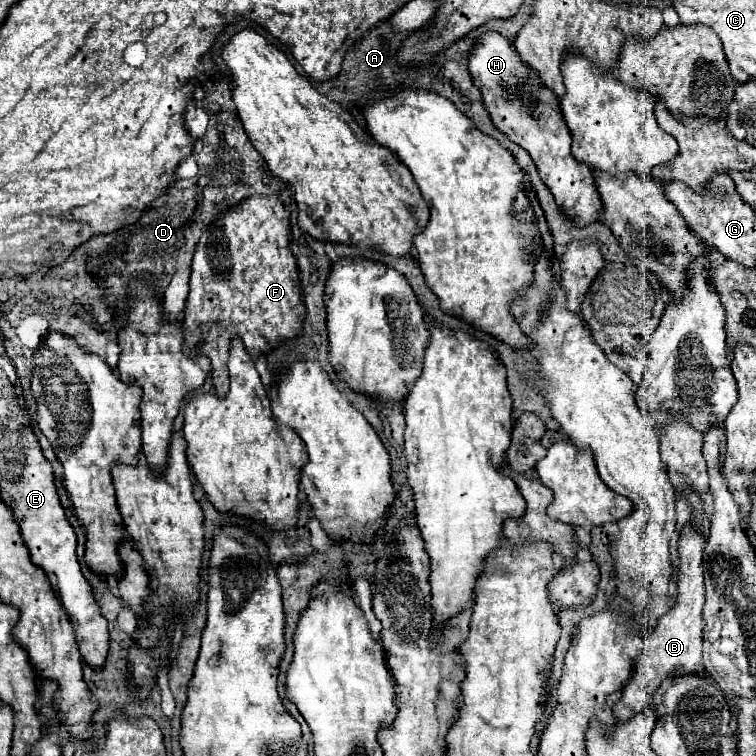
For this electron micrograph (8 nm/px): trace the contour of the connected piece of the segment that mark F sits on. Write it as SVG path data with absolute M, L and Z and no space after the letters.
M254 195L222 211L200 235L192 259L190 293L182 325L188 353L198 343L204 343L202 353L212 359L214 389L220 397L228 393L226 363L234 335L240 335L248 353L256 357L300 333L304 303L300 299L296 257L288 249L288 227L290 209L282 203L280 195Z

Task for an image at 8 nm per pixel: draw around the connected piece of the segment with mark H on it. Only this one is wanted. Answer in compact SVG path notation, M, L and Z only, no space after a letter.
M496 31L484 33L474 45L468 71L474 79L474 85L482 93L484 107L494 125L506 133L510 141L518 143L530 153L534 165L538 167L540 179L550 187L558 207L562 207L562 211L566 211L566 215L574 219L578 227L596 221L598 213L602 211L602 201L594 187L594 169L590 169L586 163L580 163L570 153L572 139L556 95L552 89L544 87L538 73L520 59L512 41Z

